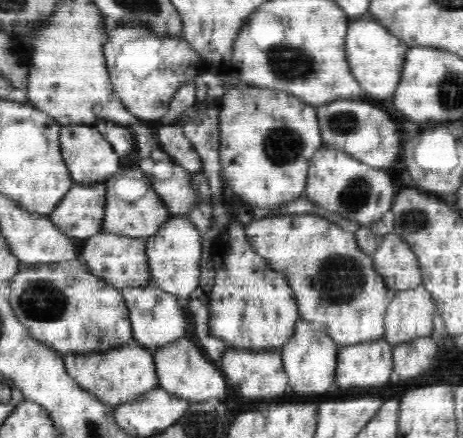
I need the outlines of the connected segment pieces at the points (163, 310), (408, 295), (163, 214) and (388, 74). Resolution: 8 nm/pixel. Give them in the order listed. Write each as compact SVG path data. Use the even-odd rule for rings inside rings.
M152 285L148 287L138 286L136 288L121 288L124 303L129 310L130 321L133 325L133 342L142 344L144 348L162 347L168 342L177 342L183 338L188 328L186 314L182 312L183 304L180 298L169 292L164 292Z
M424 285L396 291L387 305L383 340L394 346L416 337L430 337L436 311L433 296Z
M114 174L108 180L105 204L105 218L101 224L103 232L125 234L130 237L149 237L162 228L170 218L168 205L157 195L152 184L148 192L136 202L122 202L112 188L118 180Z
M363 17L353 20L345 38L345 55L349 67L361 85L364 96L372 96L376 100L393 96L401 82L402 69L409 45L405 44L390 29L373 18Z

